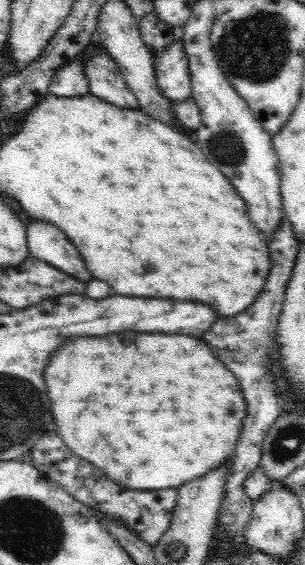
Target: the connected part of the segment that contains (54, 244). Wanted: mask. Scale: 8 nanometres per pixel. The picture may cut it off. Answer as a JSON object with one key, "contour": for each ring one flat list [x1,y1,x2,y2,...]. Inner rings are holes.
{"contour":[[25,223,28,251,32,257,67,273,77,281,91,280,91,274,85,268,81,254,71,242,67,242,63,232,59,232,59,229,49,223]]}

